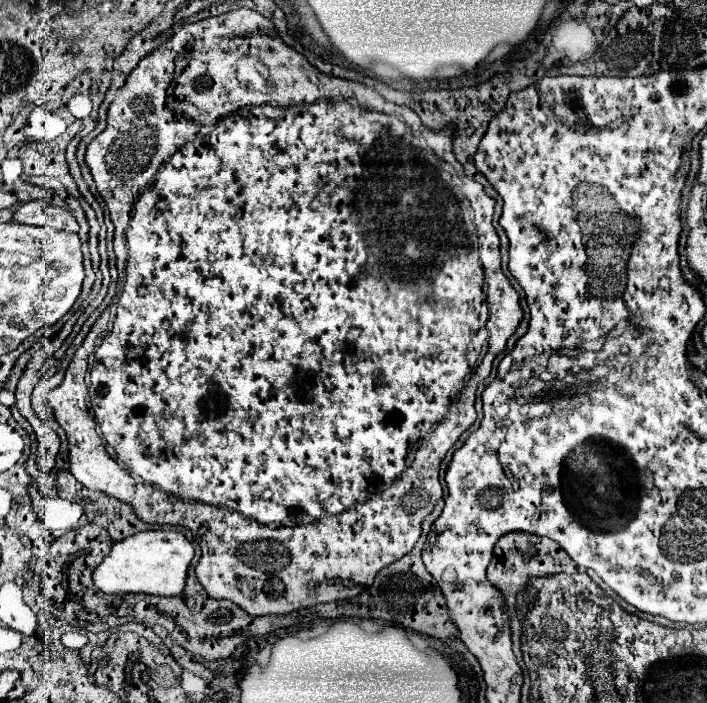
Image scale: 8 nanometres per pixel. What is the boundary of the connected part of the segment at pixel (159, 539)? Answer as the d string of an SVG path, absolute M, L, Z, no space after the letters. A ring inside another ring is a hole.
M144 530L112 544L110 554L92 572L94 584L106 594L144 592L154 596L178 596L186 584L188 564L194 548L176 530Z

